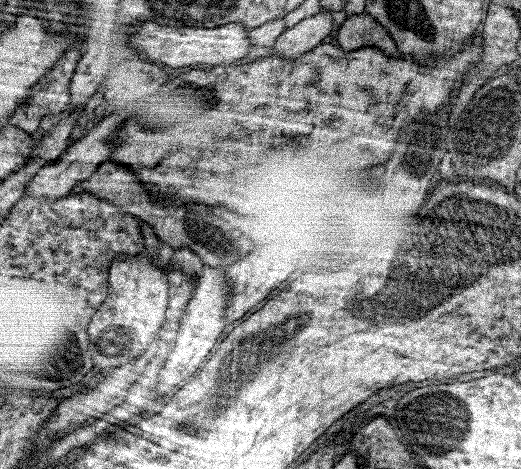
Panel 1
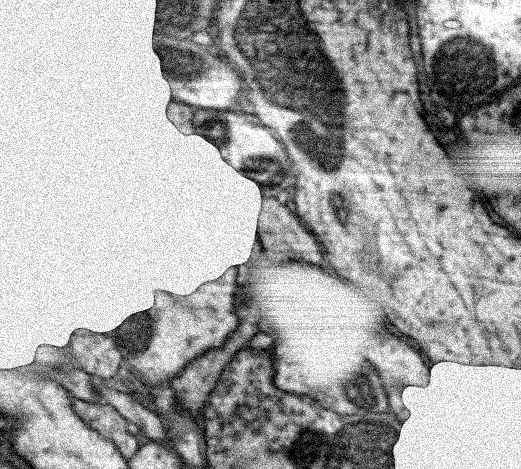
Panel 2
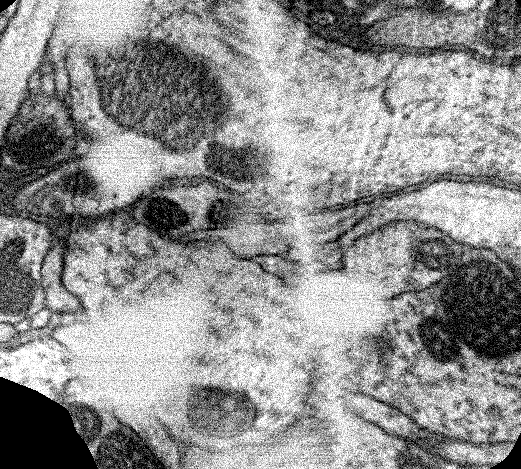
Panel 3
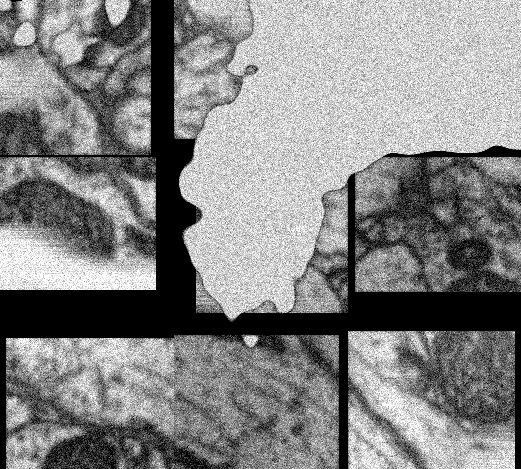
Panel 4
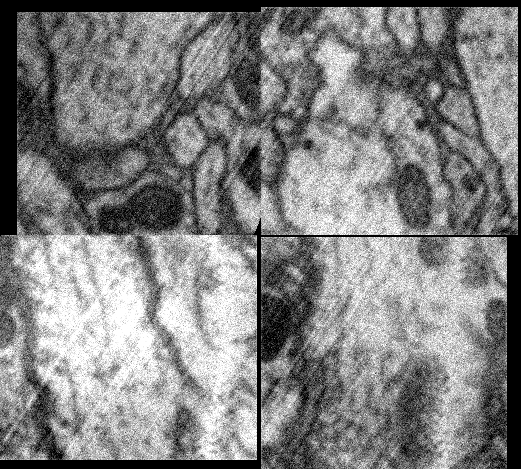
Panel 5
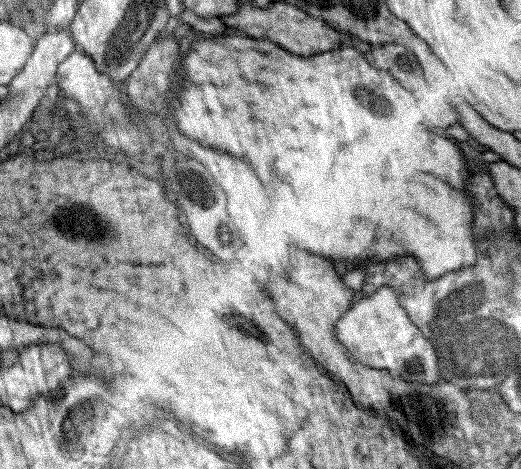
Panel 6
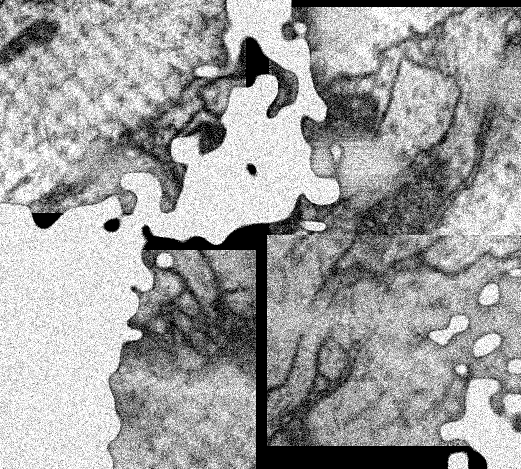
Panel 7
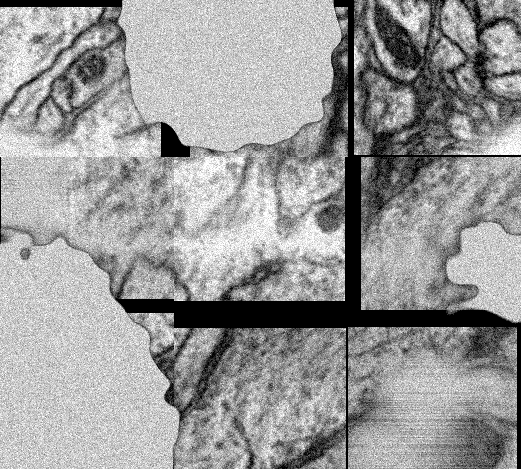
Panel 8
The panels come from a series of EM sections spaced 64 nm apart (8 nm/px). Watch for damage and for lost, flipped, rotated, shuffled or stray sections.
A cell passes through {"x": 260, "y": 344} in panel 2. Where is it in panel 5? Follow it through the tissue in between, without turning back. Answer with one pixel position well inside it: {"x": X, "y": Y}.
{"x": 284, "y": 126}

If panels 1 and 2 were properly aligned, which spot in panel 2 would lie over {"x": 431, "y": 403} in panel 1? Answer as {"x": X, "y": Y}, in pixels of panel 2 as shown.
{"x": 443, "y": 74}

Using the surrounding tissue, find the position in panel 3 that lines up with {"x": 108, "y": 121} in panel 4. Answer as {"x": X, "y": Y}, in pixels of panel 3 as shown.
{"x": 95, "y": 225}

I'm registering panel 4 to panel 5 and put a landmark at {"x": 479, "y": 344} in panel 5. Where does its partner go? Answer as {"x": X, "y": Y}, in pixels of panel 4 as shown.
{"x": 116, "y": 178}

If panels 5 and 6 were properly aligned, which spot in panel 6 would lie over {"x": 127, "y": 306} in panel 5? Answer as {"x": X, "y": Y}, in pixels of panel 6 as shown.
{"x": 360, "y": 434}

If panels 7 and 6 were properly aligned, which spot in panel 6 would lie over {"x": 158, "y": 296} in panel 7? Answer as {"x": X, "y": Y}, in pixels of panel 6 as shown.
{"x": 77, "y": 80}

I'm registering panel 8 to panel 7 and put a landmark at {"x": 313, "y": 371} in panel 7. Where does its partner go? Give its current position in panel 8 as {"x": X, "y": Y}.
{"x": 27, "y": 126}

